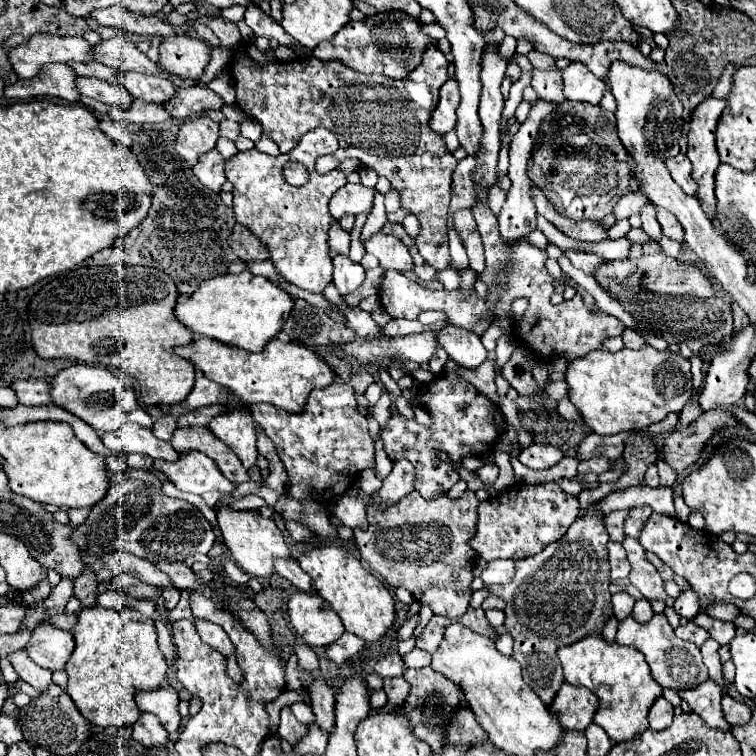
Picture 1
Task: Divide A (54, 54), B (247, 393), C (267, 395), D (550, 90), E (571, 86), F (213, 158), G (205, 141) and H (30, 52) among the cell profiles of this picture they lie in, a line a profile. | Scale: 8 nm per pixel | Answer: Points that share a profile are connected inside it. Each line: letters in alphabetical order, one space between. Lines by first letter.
A H
B C
D
E
F
G

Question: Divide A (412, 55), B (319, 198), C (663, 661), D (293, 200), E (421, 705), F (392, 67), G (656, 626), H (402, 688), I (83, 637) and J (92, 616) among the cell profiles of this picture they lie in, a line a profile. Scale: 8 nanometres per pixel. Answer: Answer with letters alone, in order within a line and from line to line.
A F
B D
C G
E
H
I J

